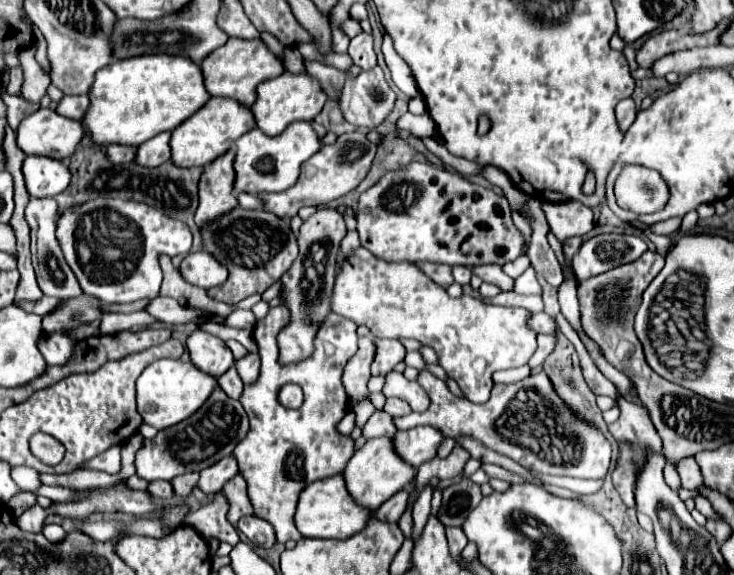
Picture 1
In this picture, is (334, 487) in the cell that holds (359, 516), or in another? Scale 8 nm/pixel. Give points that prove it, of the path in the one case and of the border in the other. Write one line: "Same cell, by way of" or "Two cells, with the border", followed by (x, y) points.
Same cell, by way of (336, 511)

